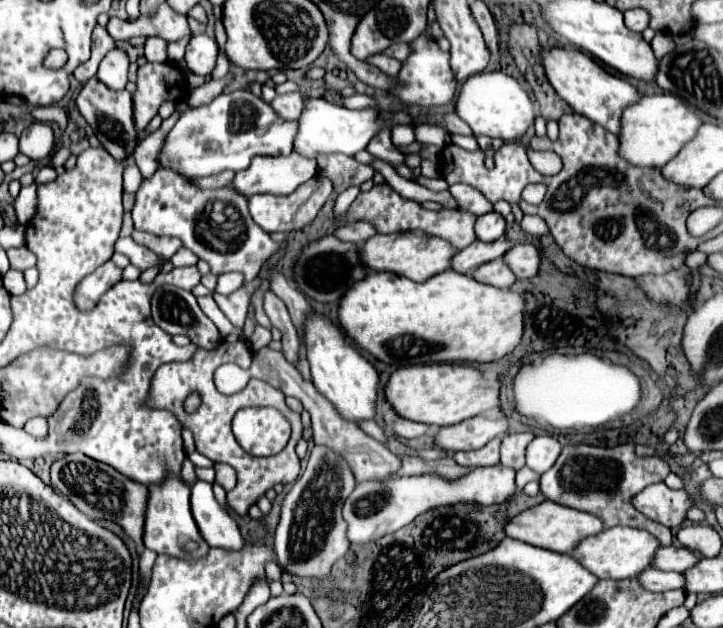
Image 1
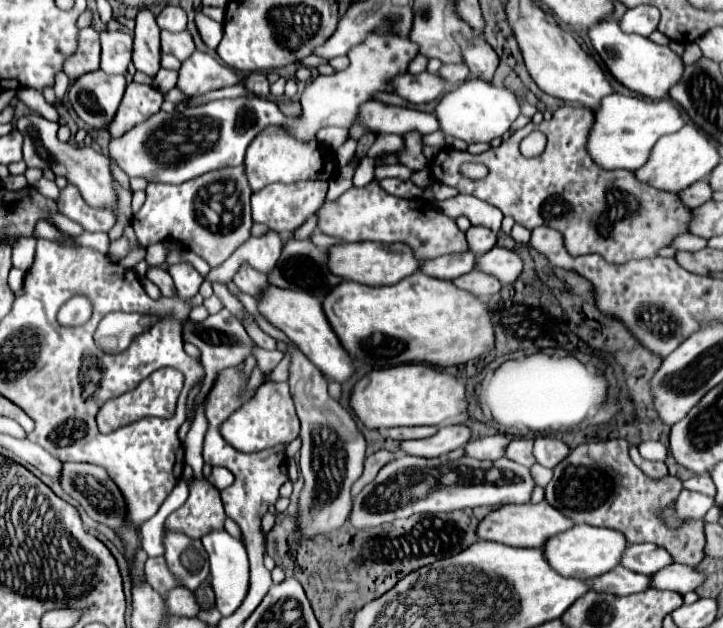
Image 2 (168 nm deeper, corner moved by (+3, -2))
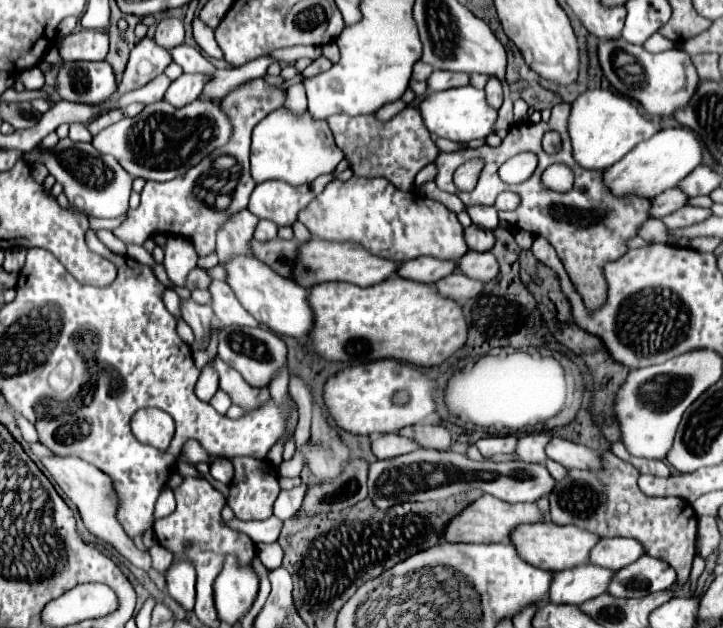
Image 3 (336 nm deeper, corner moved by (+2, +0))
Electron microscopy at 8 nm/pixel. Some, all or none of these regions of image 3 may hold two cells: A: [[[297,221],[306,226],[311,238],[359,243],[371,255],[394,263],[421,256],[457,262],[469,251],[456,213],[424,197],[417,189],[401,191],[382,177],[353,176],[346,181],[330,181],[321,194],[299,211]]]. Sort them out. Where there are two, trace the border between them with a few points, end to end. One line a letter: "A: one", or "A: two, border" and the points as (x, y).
A: one

